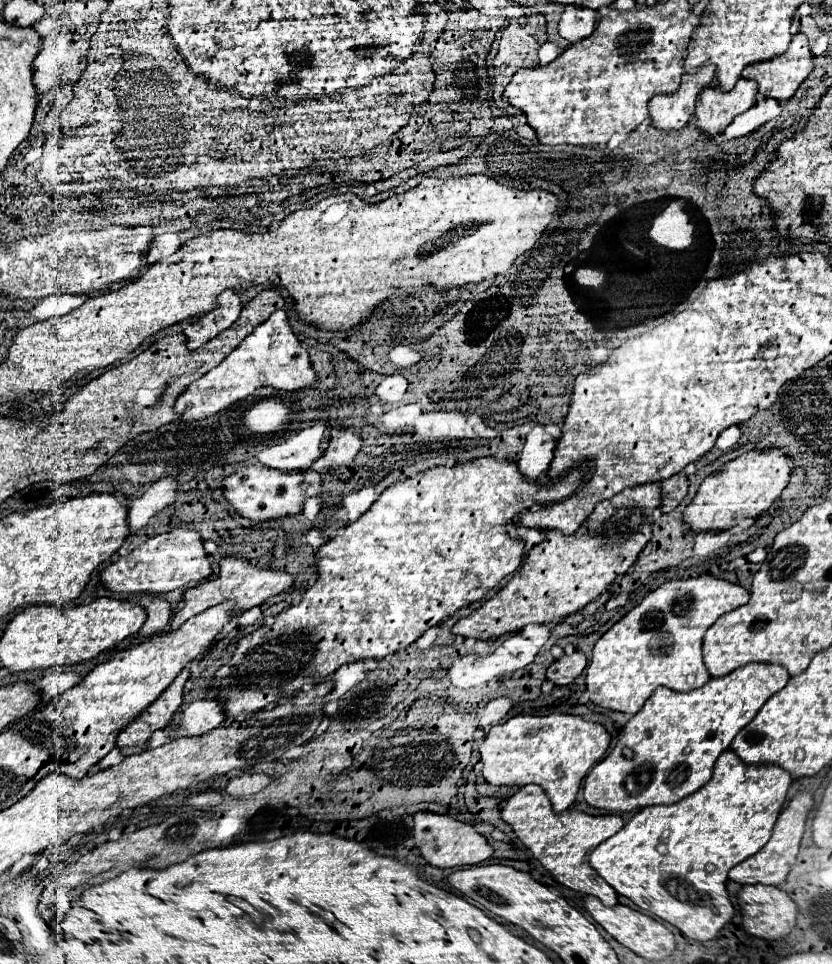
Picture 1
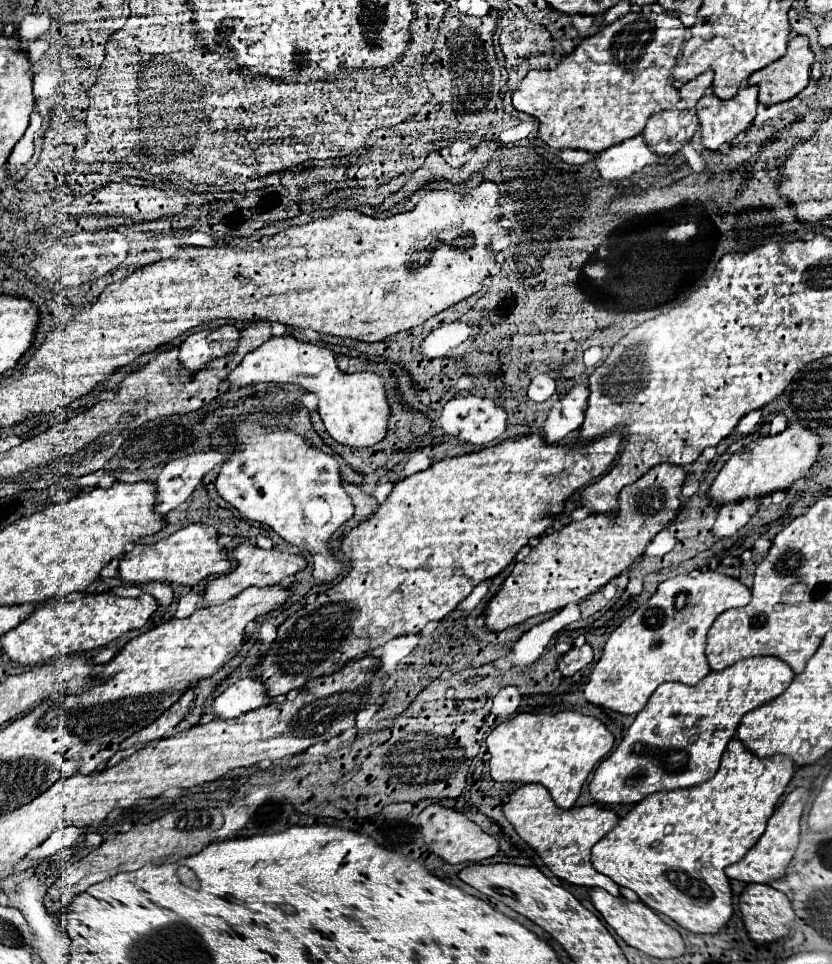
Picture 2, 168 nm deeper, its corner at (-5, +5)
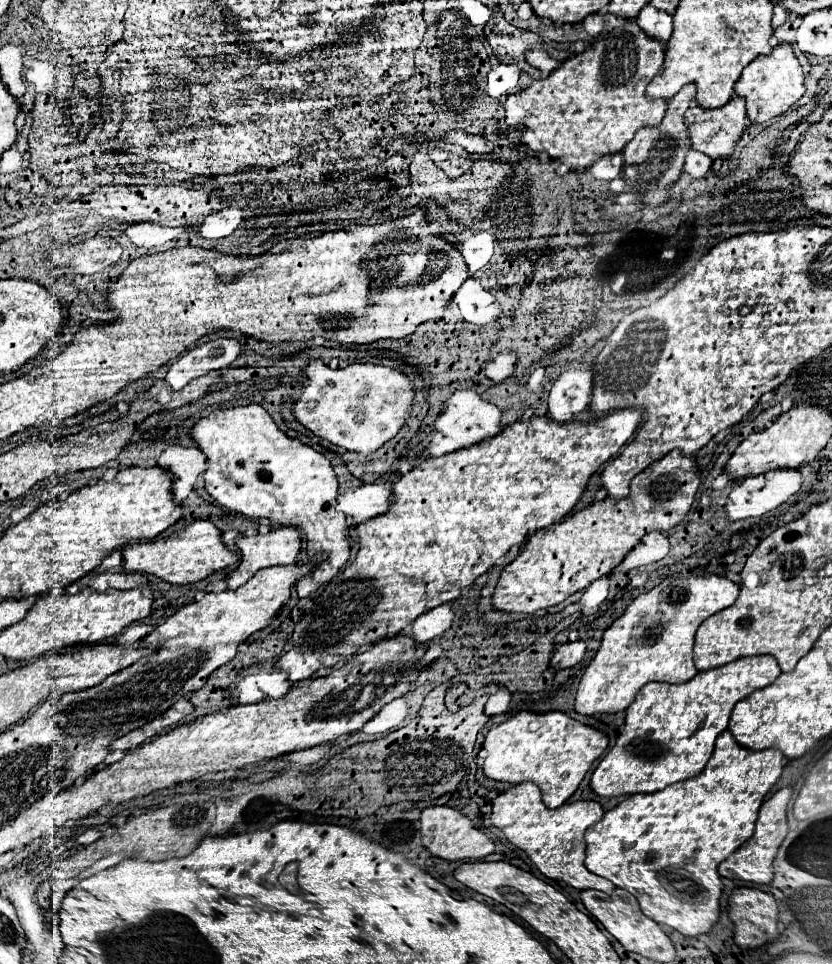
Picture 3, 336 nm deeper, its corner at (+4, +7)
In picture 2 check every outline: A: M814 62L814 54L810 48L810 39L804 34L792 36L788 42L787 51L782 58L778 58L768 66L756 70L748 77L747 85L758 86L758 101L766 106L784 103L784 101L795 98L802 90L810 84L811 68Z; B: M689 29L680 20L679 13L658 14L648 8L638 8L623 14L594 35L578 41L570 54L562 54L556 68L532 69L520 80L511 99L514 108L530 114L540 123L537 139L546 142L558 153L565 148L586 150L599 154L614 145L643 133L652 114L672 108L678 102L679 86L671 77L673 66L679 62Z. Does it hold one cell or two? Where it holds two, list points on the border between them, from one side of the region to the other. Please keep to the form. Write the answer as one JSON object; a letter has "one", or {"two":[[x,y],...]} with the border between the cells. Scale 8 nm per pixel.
{"A":"one","B":"one"}

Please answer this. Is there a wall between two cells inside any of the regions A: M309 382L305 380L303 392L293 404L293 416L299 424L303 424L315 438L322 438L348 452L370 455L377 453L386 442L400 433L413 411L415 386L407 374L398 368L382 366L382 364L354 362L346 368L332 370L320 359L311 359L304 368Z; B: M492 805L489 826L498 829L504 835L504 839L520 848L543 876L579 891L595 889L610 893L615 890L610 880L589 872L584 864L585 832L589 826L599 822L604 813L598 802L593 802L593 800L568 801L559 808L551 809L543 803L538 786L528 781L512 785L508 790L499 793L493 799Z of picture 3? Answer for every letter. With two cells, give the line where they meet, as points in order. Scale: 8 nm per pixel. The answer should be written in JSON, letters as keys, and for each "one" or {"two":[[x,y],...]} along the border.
{"A":"one","B":"one"}

